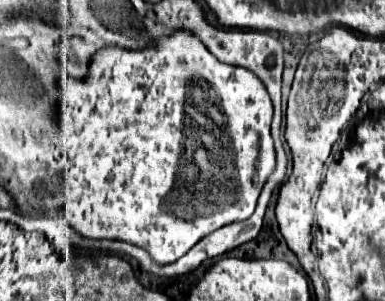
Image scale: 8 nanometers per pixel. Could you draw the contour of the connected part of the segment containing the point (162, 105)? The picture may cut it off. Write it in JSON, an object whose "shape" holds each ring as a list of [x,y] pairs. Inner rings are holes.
{"shape":[[[177,31],[171,37],[163,37],[157,39],[157,43],[153,43],[149,49],[143,51],[127,51],[121,47],[105,47],[101,51],[97,51],[97,55],[91,59],[89,65],[89,77],[83,81],[69,81],[69,97],[73,93],[73,89],[77,89],[77,85],[81,85],[81,93],[83,97],[79,99],[79,107],[75,101],[75,109],[71,107],[71,99],[61,97],[61,119],[59,119],[59,137],[61,137],[61,145],[65,155],[69,157],[69,169],[63,173],[63,217],[69,221],[69,225],[79,231],[83,237],[89,239],[117,239],[117,241],[127,241],[133,245],[143,247],[145,251],[149,251],[149,255],[157,261],[157,263],[173,263],[179,257],[183,257],[197,241],[201,241],[205,235],[213,233],[215,229],[229,225],[233,221],[245,221],[247,217],[253,215],[255,205],[257,205],[257,197],[263,189],[263,183],[267,181],[267,177],[271,175],[273,167],[275,167],[275,151],[273,151],[273,139],[269,133],[269,125],[271,125],[271,117],[273,117],[273,107],[271,107],[271,99],[265,91],[265,85],[259,81],[259,77],[243,67],[231,67],[225,63],[219,63],[207,49],[205,45],[185,33],[185,31]],[[79,111],[79,117],[87,115],[89,111],[89,125],[85,125],[85,121],[69,121],[65,117],[75,115]]]}

